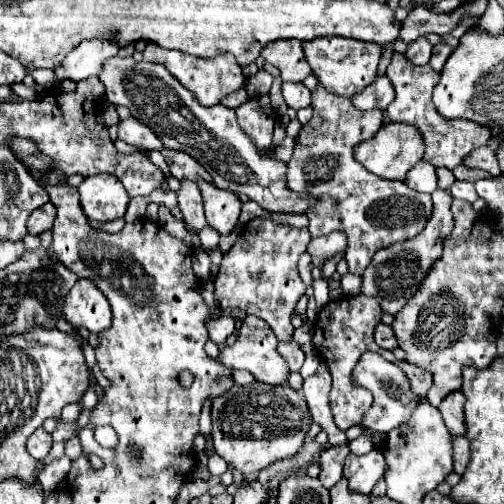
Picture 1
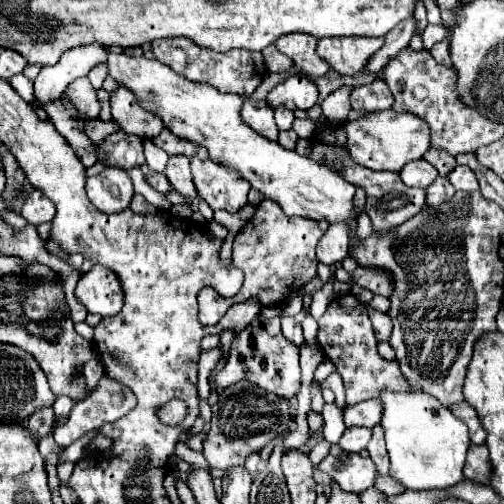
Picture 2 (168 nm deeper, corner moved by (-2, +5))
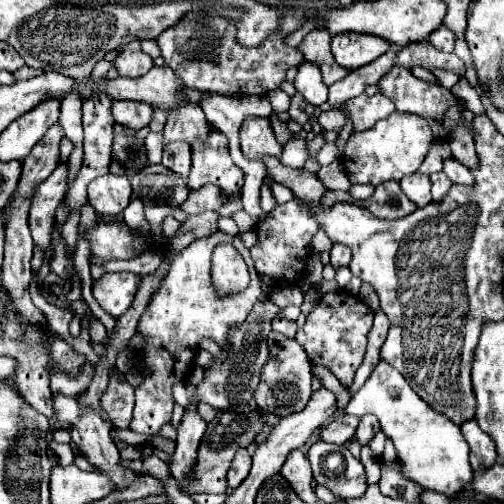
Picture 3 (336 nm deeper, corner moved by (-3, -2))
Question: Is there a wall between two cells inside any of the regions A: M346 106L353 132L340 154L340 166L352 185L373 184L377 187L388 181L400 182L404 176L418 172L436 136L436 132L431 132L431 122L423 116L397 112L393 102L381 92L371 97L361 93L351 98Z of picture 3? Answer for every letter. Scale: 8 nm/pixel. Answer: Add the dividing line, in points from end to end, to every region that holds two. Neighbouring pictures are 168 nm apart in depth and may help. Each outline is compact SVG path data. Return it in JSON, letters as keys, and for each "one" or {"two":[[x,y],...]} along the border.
{"A":{"two":[[395,111],[379,119],[371,127],[361,131],[353,131]]}}

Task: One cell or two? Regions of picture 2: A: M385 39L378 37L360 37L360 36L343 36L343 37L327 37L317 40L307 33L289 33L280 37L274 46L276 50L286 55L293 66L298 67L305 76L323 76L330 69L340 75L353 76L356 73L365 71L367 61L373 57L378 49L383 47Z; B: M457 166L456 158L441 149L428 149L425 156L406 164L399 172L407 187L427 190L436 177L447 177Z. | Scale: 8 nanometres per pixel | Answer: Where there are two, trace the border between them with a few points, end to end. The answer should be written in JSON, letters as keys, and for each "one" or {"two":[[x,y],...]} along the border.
{"A":{"two":[[317,40],[315,52],[331,68]]},"B":{"two":[[423,157],[436,169],[439,176]]}}

